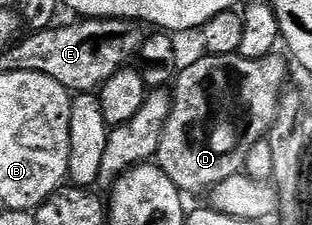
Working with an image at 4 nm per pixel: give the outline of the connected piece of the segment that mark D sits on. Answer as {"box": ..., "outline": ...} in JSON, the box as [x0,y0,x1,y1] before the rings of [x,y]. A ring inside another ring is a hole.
{"box":[156,54,290,193],"outline":[[[202,54],[199,60],[192,61],[187,68],[185,65],[179,71],[172,85],[170,117],[164,126],[164,134],[160,138],[156,157],[158,167],[164,170],[164,174],[168,174],[168,178],[172,178],[179,192],[209,193],[225,179],[245,169],[252,146],[256,146],[256,142],[269,133],[278,116],[282,97],[287,91],[286,79],[290,76],[290,68],[286,65],[287,57],[278,55],[271,54],[259,60],[249,60],[237,54],[232,56]]]}

